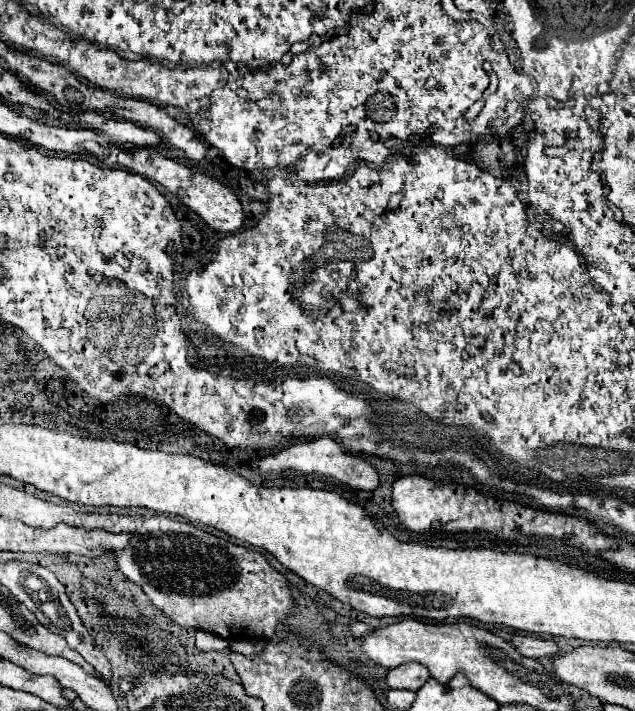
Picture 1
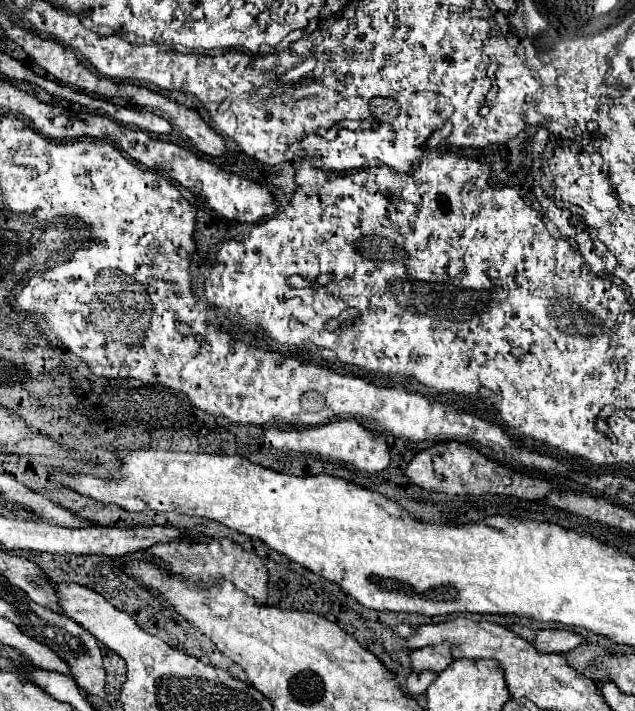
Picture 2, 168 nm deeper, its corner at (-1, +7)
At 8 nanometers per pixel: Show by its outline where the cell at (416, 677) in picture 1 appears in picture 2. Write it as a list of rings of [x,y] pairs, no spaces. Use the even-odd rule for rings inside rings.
[[[442,643],[442,645],[436,645],[436,647],[422,647],[422,649],[416,649],[412,651],[412,669],[414,671],[424,671],[424,669],[430,669],[430,671],[436,671],[440,673],[442,669],[446,669],[454,659],[450,657],[450,645]]]

